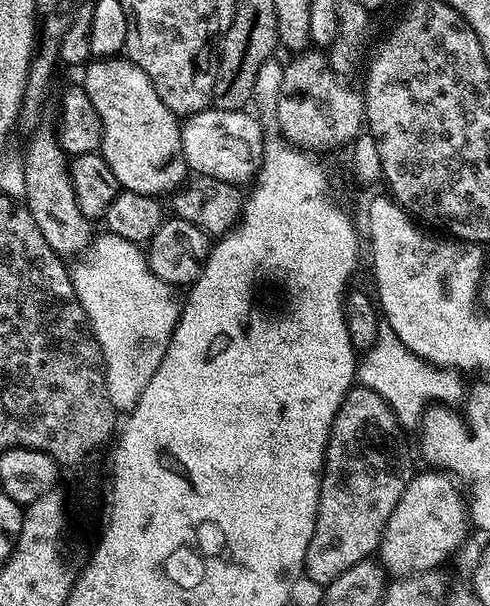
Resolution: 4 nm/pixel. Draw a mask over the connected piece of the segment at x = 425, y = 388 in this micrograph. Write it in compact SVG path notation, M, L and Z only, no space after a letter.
M387 326L381 329L374 345L365 351L359 361L356 378L361 385L378 392L386 400L401 427L406 430L417 427L428 400L437 397L442 401L439 403L454 404L452 402L461 401L465 393L461 380L463 377L455 367L433 366L418 357Z

